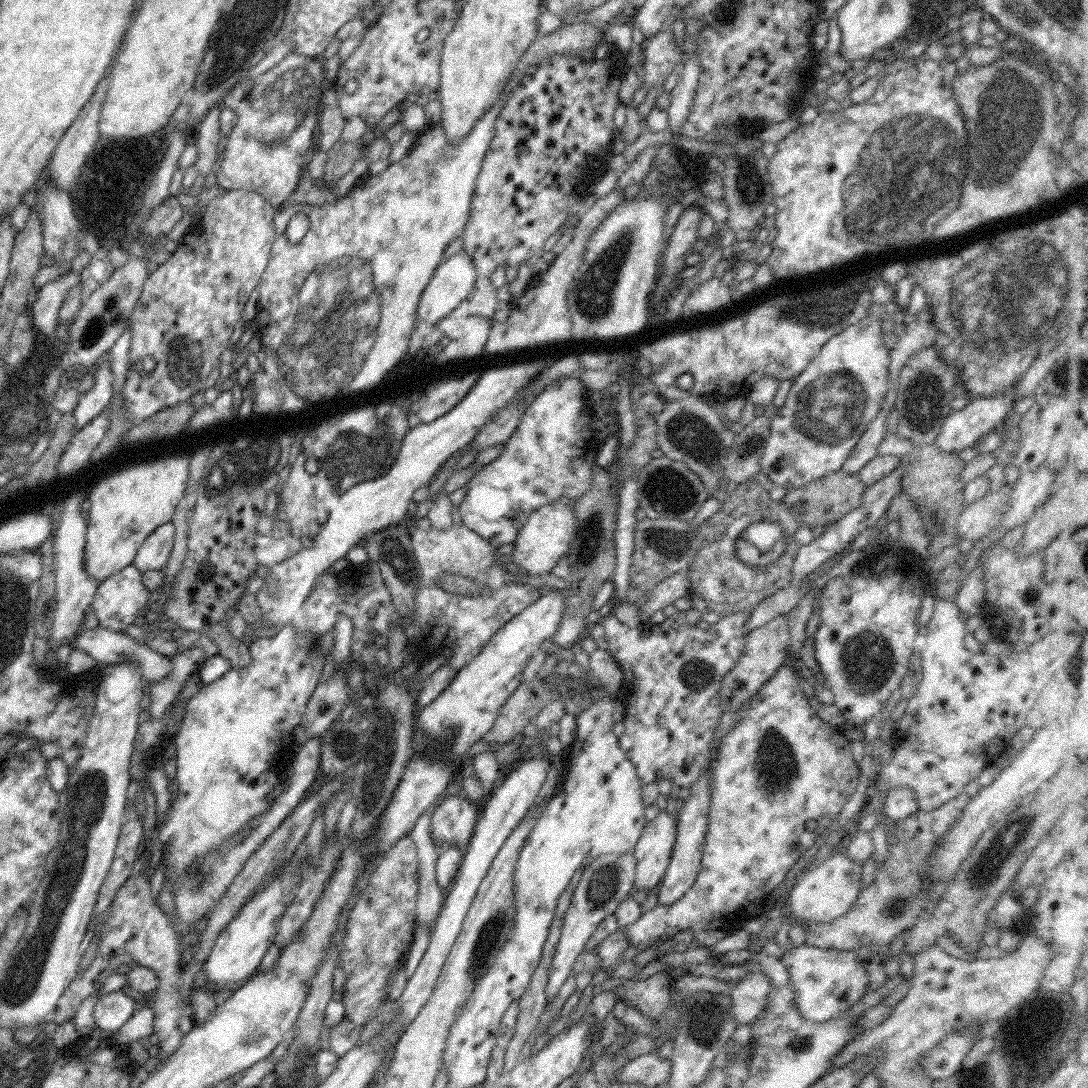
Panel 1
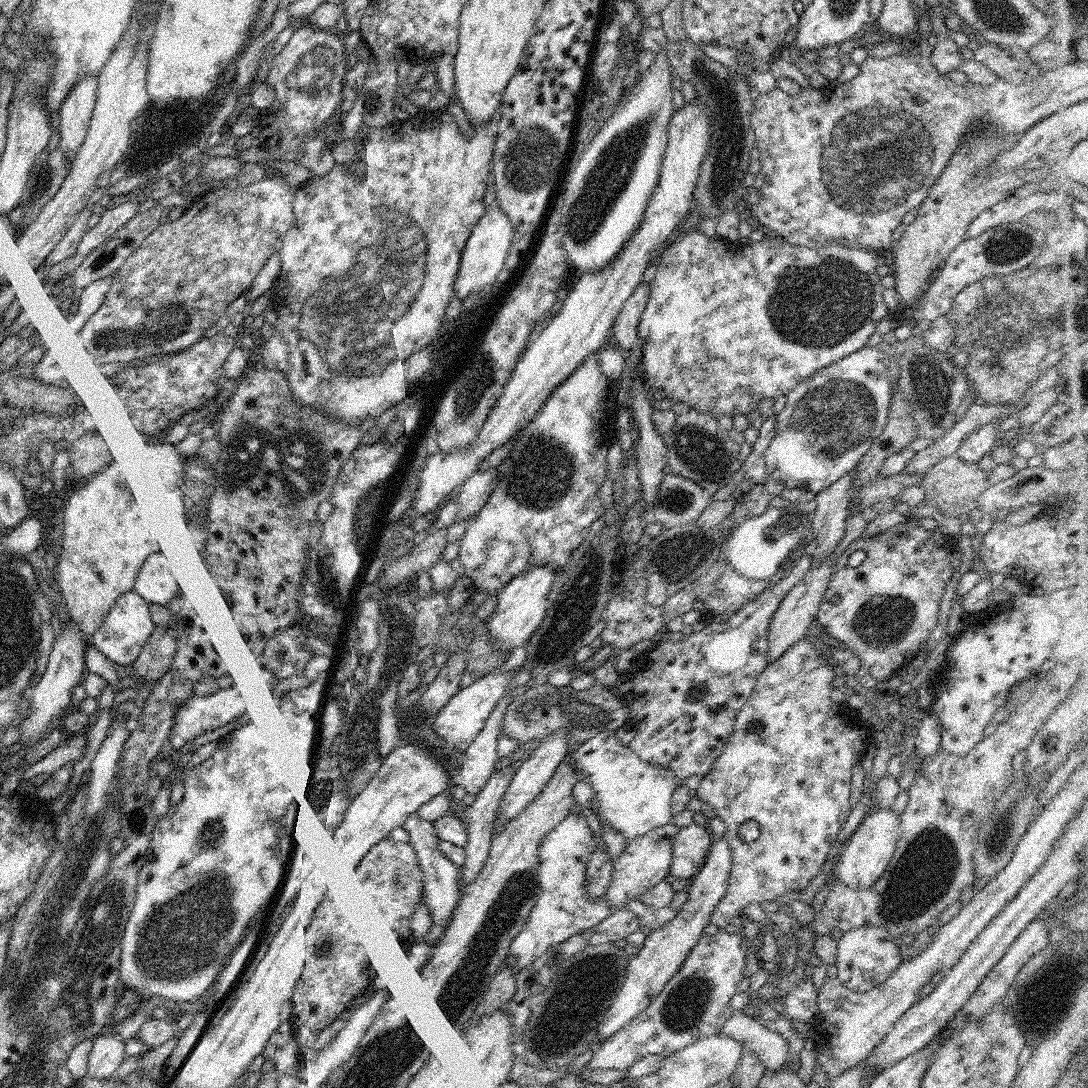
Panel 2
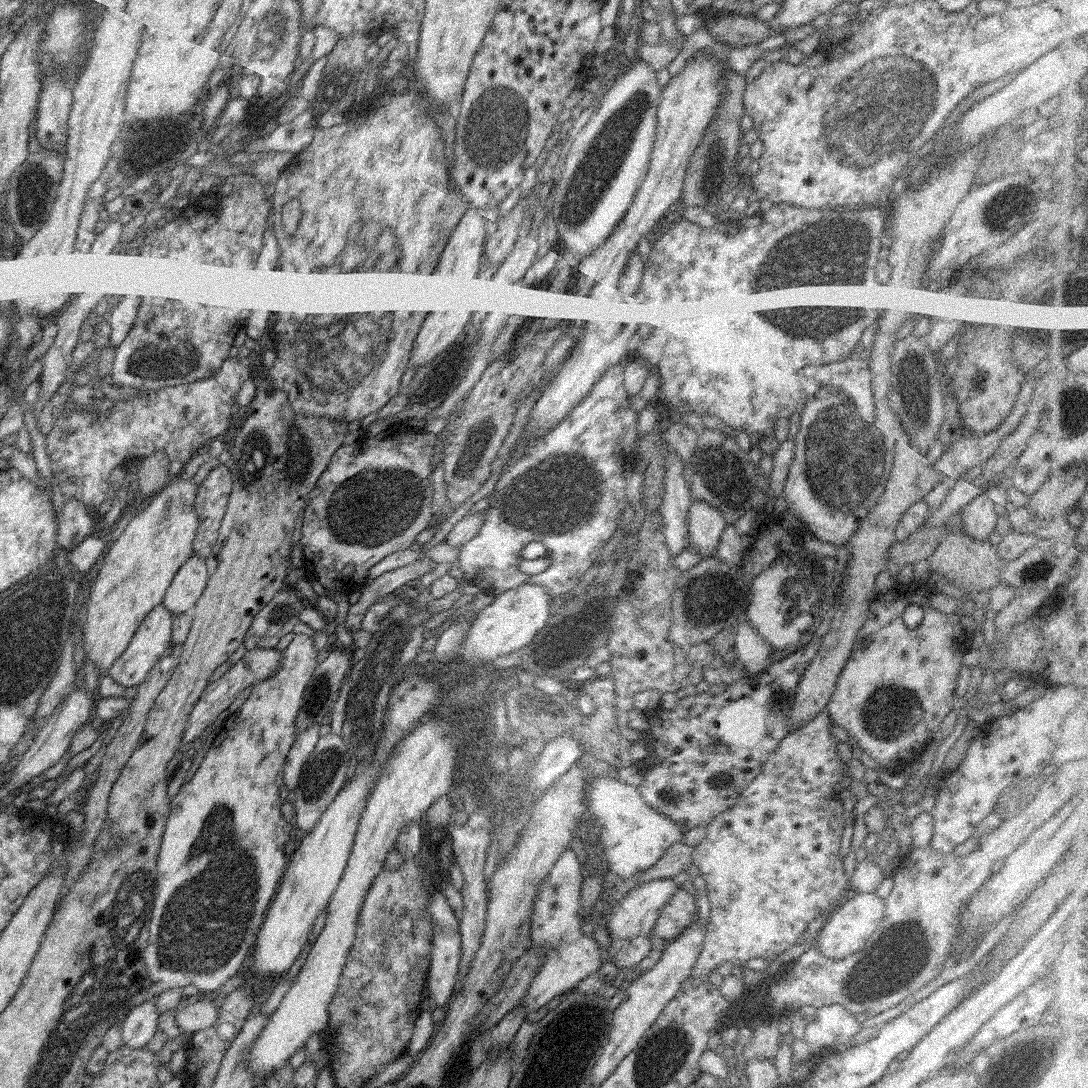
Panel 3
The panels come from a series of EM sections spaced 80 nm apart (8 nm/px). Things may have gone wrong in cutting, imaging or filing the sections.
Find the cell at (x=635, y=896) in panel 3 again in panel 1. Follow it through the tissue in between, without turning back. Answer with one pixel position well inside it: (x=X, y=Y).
(x=600, y=891)

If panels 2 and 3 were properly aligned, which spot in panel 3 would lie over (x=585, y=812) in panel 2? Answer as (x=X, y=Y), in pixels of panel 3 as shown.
(x=579, y=852)

